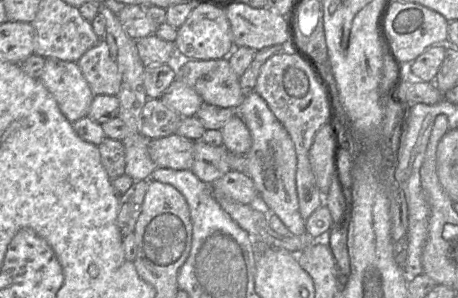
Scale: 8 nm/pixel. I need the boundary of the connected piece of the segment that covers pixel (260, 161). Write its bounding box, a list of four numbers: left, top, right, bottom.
[237,90,334,238]

